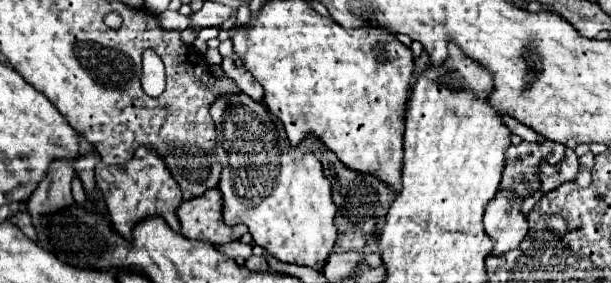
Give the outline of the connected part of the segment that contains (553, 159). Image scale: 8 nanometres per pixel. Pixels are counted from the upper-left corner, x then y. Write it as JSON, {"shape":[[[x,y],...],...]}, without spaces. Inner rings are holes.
{"shape":[[[543,138],[543,142],[527,142],[523,140],[517,146],[509,146],[505,152],[505,170],[499,190],[501,192],[515,192],[519,198],[527,198],[535,194],[541,186],[539,178],[539,166],[541,164],[559,164],[565,158],[565,146],[559,142],[551,142],[549,138]],[[515,176],[527,176],[527,186],[519,186],[513,190]]]}

